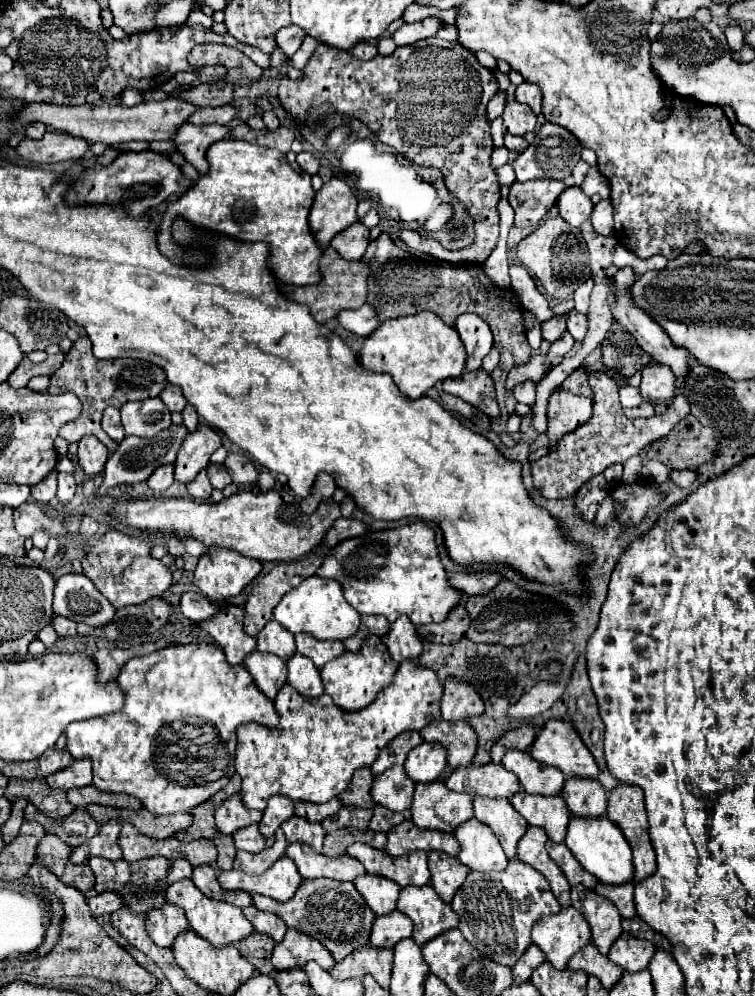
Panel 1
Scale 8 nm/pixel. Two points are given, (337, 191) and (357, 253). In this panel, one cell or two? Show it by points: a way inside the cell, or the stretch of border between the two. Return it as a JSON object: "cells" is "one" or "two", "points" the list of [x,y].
{"cells":"two","points":[[330,245],[330,242],[337,235],[340,235],[340,232],[344,232],[344,230],[350,228],[350,226],[352,226],[354,222],[359,221]]}

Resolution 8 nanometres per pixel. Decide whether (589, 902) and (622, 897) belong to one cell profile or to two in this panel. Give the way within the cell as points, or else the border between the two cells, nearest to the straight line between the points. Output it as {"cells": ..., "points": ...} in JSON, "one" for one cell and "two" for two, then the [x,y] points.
{"cells":"two","points":[[595,891],[598,896],[613,902],[613,907],[617,908],[620,916],[625,921]]}

